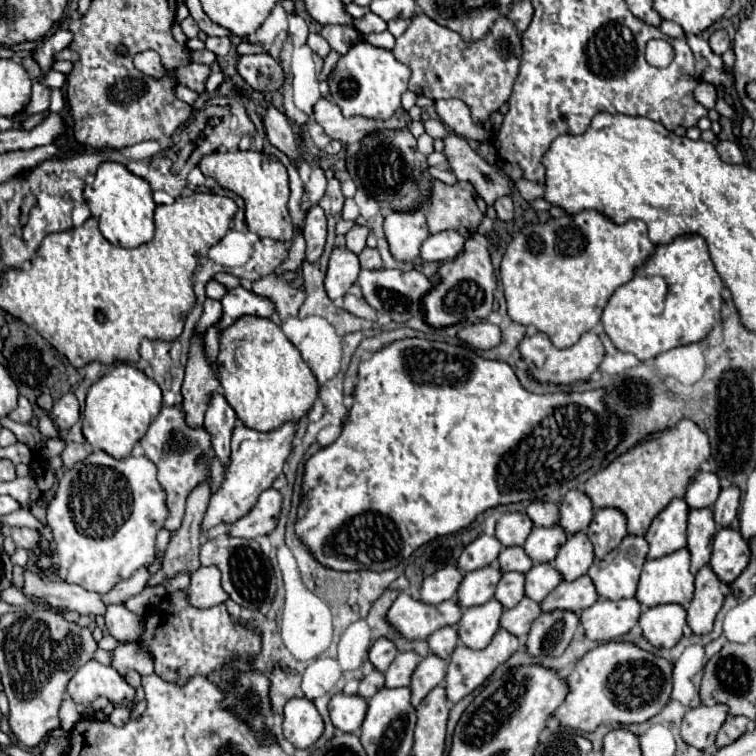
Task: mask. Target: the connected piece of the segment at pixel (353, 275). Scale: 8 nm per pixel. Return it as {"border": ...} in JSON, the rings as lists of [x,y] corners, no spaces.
{"border":[[[335,248],[329,258],[329,268],[325,276],[325,290],[331,300],[343,296],[357,280],[361,267],[359,258],[347,248]]]}

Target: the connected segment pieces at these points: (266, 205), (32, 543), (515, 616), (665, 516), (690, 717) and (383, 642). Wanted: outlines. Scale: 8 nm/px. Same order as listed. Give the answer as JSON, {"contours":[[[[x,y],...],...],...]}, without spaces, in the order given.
{"contours":[[[[229,150],[229,152],[213,152],[201,158],[199,168],[205,176],[211,176],[219,182],[221,188],[227,188],[243,198],[245,202],[245,222],[247,228],[257,234],[259,238],[273,238],[273,240],[291,240],[293,238],[293,224],[287,212],[289,200],[289,180],[285,166],[265,154],[265,152],[243,152],[243,150]]],[[[13,528],[11,530],[11,538],[15,542],[15,546],[21,546],[25,550],[31,550],[31,548],[37,548],[39,546],[39,532],[37,530],[31,530],[31,528]]],[[[525,596],[515,608],[503,612],[501,628],[509,630],[515,636],[525,636],[539,614],[541,614],[541,606],[537,602],[531,602],[531,598]]],[[[683,498],[671,500],[671,504],[657,514],[645,534],[649,542],[647,558],[661,558],[687,544],[687,514],[689,510]]],[[[723,704],[713,706],[695,706],[687,710],[681,724],[681,738],[685,744],[695,746],[699,750],[709,750],[715,744],[715,736],[725,722],[729,710]]],[[[379,638],[379,640],[373,642],[373,646],[371,646],[371,650],[369,650],[369,660],[373,662],[373,666],[375,666],[377,670],[385,672],[385,670],[391,666],[393,658],[397,656],[397,652],[399,652],[399,650],[397,650],[395,642],[391,642],[389,638]]]]}

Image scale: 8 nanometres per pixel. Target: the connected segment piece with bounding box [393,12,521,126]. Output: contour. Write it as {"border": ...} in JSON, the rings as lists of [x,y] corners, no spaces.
{"border":[[[421,12],[397,38],[393,54],[413,72],[409,80],[411,92],[423,94],[431,100],[461,98],[469,106],[473,122],[483,126],[511,94],[511,86],[521,62],[521,36],[509,18],[499,18],[485,38],[465,42],[457,32],[439,26]]]}

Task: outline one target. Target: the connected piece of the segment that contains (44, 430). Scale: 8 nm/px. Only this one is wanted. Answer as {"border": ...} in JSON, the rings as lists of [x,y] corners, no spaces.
{"border":[[[43,416],[43,418],[39,420],[39,432],[41,432],[43,438],[57,438],[57,436],[59,436],[59,432],[57,432],[57,428],[53,426],[53,422],[51,422],[49,416]]]}

